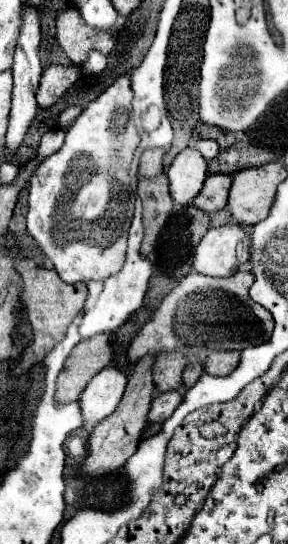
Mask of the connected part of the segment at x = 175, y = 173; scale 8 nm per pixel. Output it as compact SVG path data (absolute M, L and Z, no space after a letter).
M188 147L182 153L178 153L168 169L170 195L174 199L174 205L178 209L190 205L192 199L200 193L206 177L208 177L208 163L196 149Z

